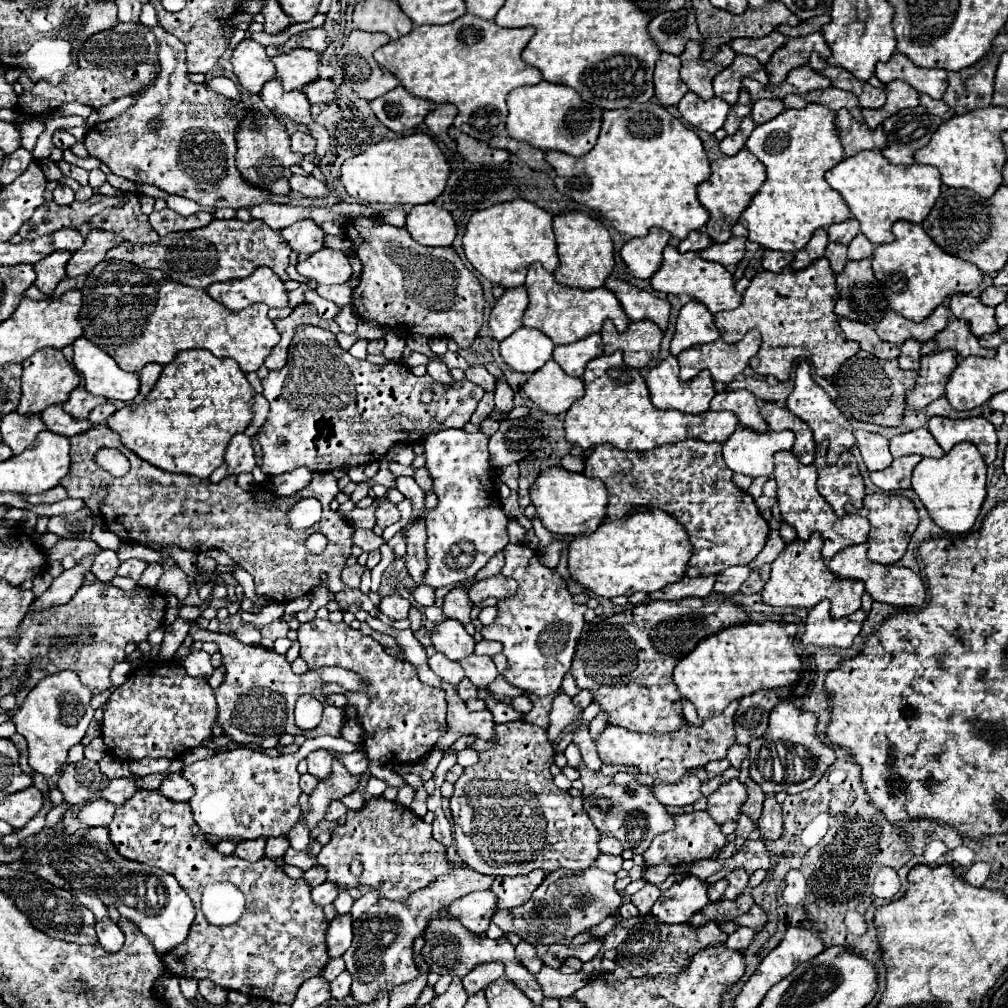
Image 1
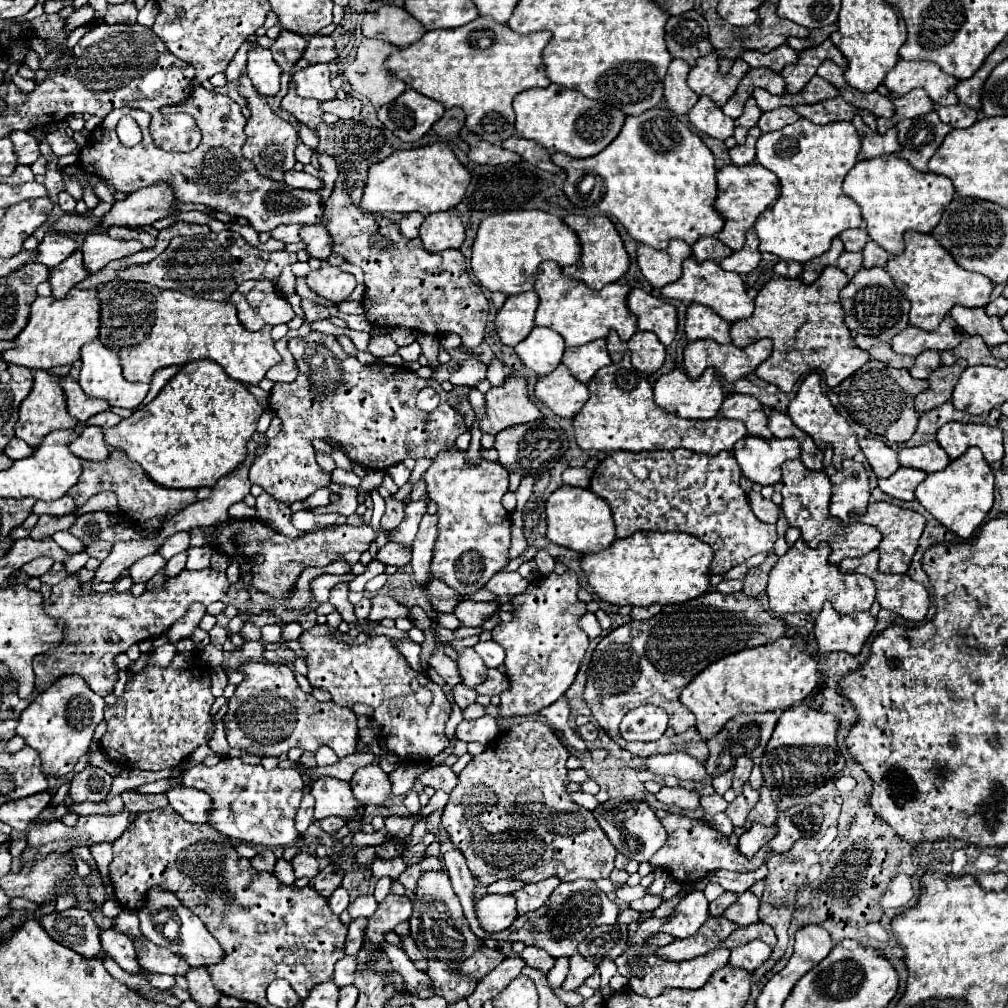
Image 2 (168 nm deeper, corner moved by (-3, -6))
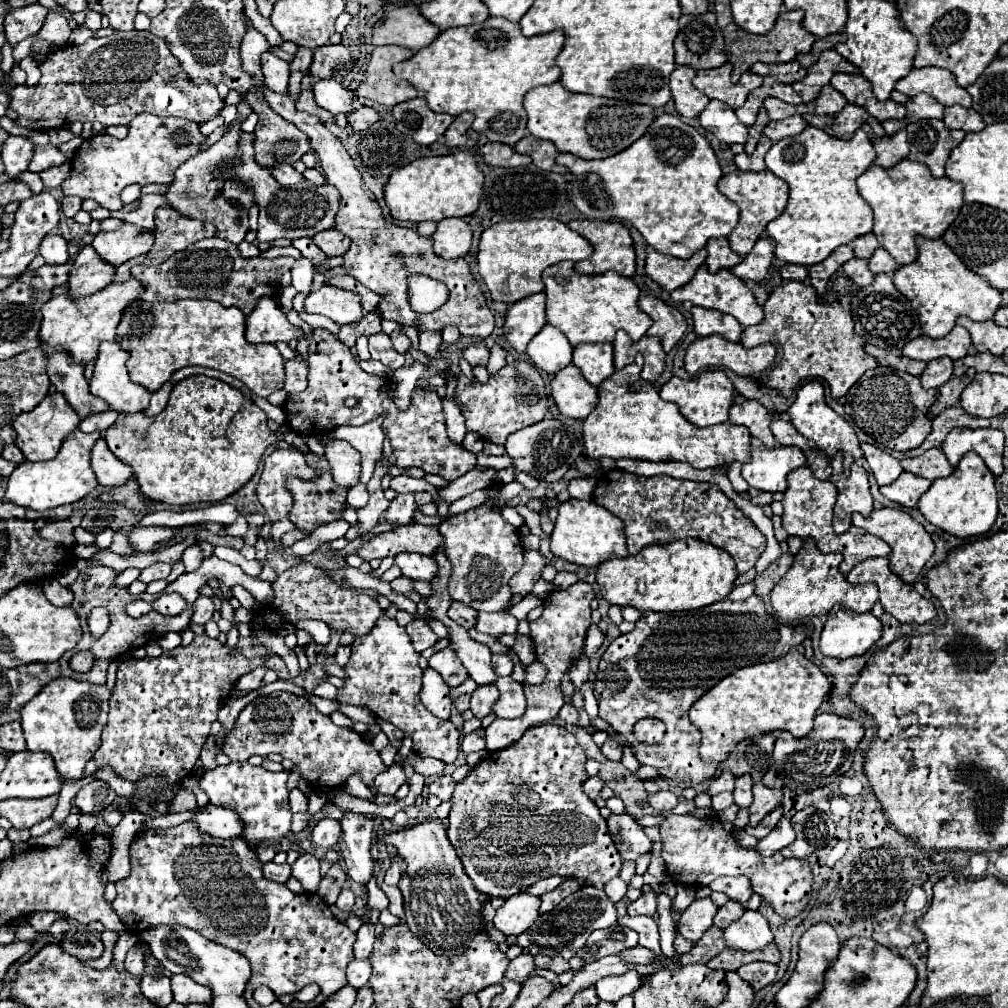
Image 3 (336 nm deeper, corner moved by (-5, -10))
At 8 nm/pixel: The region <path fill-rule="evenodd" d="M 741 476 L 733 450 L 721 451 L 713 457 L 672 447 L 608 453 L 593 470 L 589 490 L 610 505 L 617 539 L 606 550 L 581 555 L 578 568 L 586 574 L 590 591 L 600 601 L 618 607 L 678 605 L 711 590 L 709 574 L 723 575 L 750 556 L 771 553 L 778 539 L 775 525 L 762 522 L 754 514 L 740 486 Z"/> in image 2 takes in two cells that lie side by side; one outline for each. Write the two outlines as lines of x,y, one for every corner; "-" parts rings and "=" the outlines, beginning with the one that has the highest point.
666,447
663,450
608,453
589,482
589,490
606,500
612,511
617,539
638,531
687,532
714,551
709,574
725,574
750,556
771,553
778,539
775,525
762,522
740,486
741,470
733,450
713,457
692,450
=
638,531
616,539
606,550
581,555
578,568
586,574
590,591
615,606
678,605
711,590
709,566
714,551
687,532

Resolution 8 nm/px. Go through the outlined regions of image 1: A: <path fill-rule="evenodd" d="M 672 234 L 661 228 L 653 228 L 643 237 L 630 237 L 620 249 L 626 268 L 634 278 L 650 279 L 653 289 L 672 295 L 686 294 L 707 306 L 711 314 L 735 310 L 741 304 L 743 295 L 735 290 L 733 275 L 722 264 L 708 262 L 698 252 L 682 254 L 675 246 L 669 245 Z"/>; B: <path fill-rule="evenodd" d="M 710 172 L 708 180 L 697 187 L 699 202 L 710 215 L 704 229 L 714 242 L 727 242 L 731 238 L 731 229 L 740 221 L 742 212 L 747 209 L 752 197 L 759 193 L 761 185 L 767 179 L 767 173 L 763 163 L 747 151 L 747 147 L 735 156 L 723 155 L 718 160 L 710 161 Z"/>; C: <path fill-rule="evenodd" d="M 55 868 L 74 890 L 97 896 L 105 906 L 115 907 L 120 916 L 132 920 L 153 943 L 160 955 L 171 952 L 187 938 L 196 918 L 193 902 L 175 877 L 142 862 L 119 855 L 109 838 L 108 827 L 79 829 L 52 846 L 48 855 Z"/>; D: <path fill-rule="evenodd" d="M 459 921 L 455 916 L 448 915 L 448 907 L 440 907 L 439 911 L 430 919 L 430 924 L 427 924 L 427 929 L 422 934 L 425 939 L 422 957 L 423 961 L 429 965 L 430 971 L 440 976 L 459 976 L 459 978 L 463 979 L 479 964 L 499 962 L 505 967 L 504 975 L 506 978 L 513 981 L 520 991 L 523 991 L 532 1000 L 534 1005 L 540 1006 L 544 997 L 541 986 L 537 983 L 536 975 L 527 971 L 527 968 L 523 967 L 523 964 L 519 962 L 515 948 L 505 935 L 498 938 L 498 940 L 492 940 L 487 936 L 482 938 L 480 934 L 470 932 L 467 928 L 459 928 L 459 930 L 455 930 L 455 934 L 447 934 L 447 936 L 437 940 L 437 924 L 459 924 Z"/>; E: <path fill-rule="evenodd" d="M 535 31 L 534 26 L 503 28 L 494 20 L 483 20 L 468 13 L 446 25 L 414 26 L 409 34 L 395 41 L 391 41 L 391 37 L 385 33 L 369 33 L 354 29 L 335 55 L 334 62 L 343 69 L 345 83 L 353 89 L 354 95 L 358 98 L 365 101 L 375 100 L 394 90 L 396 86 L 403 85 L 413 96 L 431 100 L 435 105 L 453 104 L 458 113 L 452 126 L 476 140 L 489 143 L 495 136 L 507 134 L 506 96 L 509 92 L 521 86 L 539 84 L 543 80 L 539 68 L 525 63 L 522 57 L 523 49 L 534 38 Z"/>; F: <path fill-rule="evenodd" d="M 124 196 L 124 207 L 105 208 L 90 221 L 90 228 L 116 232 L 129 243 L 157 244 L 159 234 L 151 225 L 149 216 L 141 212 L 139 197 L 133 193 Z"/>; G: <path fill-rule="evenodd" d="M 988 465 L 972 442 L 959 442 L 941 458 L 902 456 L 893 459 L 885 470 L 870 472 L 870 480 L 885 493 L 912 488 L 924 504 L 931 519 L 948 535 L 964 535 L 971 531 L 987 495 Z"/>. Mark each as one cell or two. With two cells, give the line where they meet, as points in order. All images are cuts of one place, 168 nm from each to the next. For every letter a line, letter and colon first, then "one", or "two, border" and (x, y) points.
A: two, border (668, 245), (662, 251), (662, 262), (658, 269), (649, 278)
B: one
C: one
D: one
E: two, border (390, 41), (381, 45), (373, 53), (373, 57), (382, 68), (392, 73), (400, 84)
F: one
G: two, border (922, 457), (912, 469), (912, 487)

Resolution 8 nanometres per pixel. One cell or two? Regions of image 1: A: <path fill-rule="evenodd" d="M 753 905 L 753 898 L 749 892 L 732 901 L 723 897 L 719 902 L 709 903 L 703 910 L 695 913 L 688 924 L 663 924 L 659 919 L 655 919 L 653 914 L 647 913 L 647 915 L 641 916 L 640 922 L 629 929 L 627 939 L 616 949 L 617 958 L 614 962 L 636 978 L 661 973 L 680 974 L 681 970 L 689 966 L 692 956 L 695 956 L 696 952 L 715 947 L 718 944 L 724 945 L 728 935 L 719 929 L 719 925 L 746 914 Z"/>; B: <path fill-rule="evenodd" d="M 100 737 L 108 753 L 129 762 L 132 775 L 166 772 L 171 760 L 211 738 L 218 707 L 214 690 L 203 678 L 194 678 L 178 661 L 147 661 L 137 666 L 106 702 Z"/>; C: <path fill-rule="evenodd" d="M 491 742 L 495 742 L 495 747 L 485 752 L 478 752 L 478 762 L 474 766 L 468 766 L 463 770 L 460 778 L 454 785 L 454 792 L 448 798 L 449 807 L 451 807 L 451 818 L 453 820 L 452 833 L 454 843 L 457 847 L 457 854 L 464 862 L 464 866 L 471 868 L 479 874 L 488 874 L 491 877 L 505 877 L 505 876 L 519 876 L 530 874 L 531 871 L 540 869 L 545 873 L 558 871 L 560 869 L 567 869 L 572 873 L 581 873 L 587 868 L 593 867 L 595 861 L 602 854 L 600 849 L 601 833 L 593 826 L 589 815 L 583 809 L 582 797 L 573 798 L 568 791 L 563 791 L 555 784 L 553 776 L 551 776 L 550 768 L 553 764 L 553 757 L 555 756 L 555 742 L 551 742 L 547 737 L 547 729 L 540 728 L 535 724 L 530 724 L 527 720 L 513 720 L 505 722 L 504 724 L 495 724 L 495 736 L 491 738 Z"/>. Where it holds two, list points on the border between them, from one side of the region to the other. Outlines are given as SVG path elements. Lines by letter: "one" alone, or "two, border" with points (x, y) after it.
A: two, border (688, 924), (700, 926), (712, 921), (718, 925)
B: two, border (170, 760), (167, 757), (142, 757), (129, 762)
C: one

